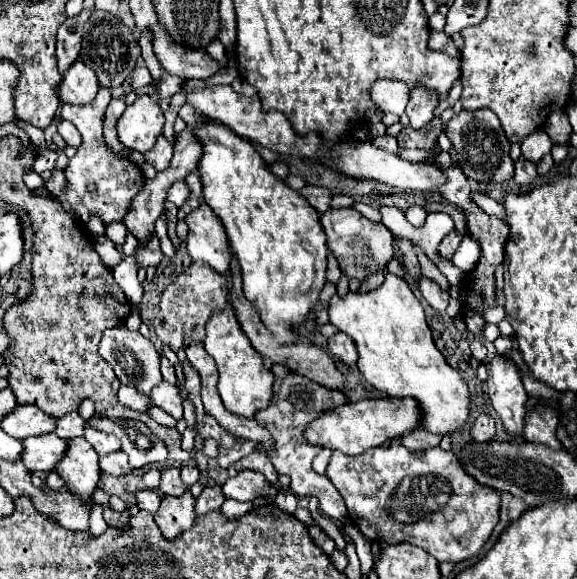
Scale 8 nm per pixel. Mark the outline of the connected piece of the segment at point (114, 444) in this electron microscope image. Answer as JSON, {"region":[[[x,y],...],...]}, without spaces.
{"region":[[[86,427],[84,437],[100,457],[104,457],[108,453],[114,453],[114,451],[120,451],[120,441],[110,433],[102,433],[102,431],[94,431],[94,429]]]}

